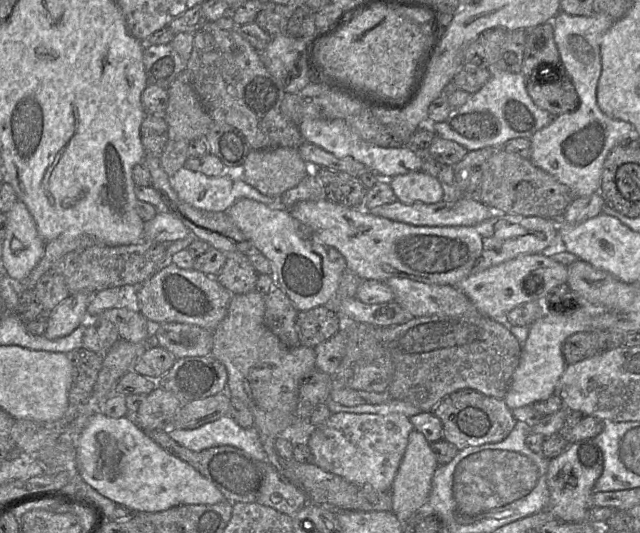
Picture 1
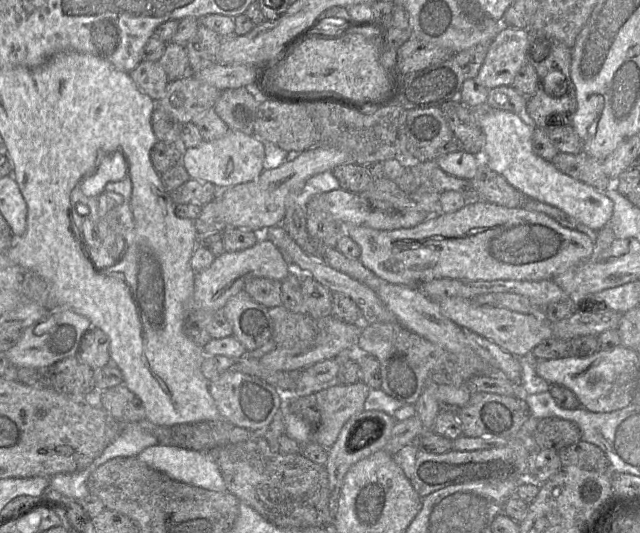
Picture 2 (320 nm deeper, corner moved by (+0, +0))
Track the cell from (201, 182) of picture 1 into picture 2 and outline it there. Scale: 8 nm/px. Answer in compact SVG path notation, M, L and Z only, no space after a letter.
M229 130L226 135L212 141L202 141L198 146L185 148L180 160L190 178L210 182L219 190L250 182L265 169L265 146L256 136Z

